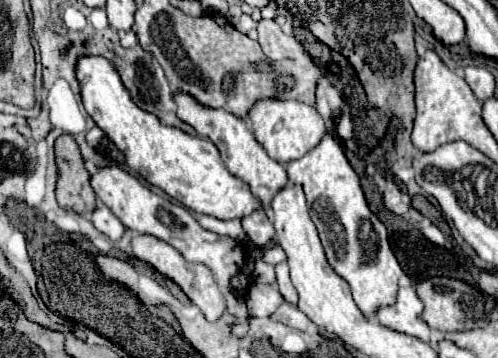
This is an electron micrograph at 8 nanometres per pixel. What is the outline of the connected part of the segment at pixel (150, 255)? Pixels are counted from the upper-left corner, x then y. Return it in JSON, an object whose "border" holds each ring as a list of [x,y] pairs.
{"border":[[[135,235],[133,241],[131,241],[131,247],[133,247],[133,255],[137,259],[143,259],[151,267],[155,267],[161,275],[175,281],[183,289],[183,293],[191,299],[191,303],[201,309],[201,313],[207,317],[209,323],[215,323],[225,313],[225,309],[227,309],[225,297],[223,297],[219,285],[215,283],[213,273],[209,271],[209,267],[205,267],[201,263],[187,263],[187,259],[175,247],[171,247],[169,243],[157,239],[153,235]]]}

